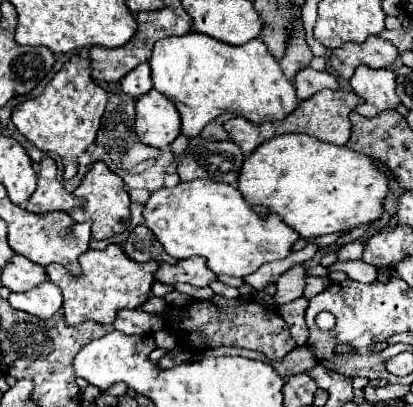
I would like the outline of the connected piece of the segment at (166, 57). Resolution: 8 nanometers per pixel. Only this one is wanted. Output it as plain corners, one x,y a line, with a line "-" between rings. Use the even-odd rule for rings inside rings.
188,32
184,36
170,36
170,38
158,40
154,44
154,50
152,50
152,56
148,62
152,68
152,86
176,104
176,108
182,116
182,132
188,138
198,136
200,130
212,118
216,118
224,112
232,112
236,116
242,116
250,122
260,124
260,122
274,122
274,120
286,118
298,106
298,98
296,98
296,90
294,90
292,82
282,74
278,62
266,50
266,46
262,46
260,38
250,40
242,46
230,46
230,44
218,42
206,34

